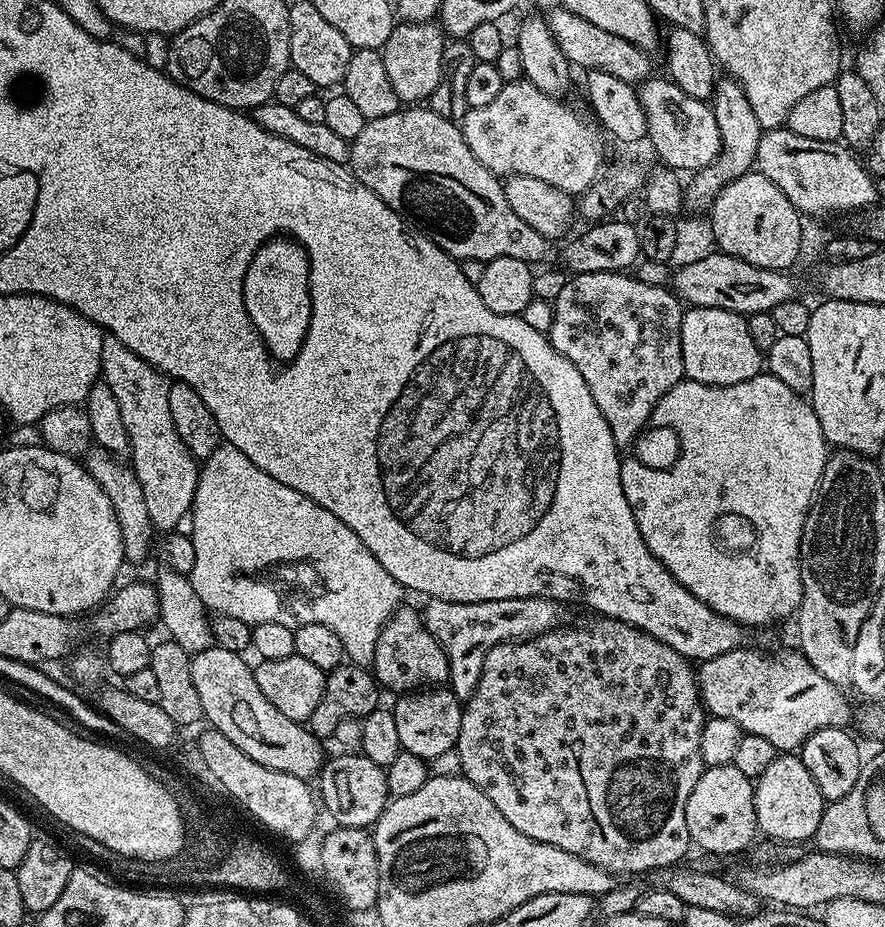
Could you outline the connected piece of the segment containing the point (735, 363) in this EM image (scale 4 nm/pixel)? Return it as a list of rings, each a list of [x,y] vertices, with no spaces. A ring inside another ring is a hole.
[[[689,307],[680,317],[680,346],[684,375],[703,384],[737,384],[762,372],[762,350],[750,338],[748,321],[737,312]]]

